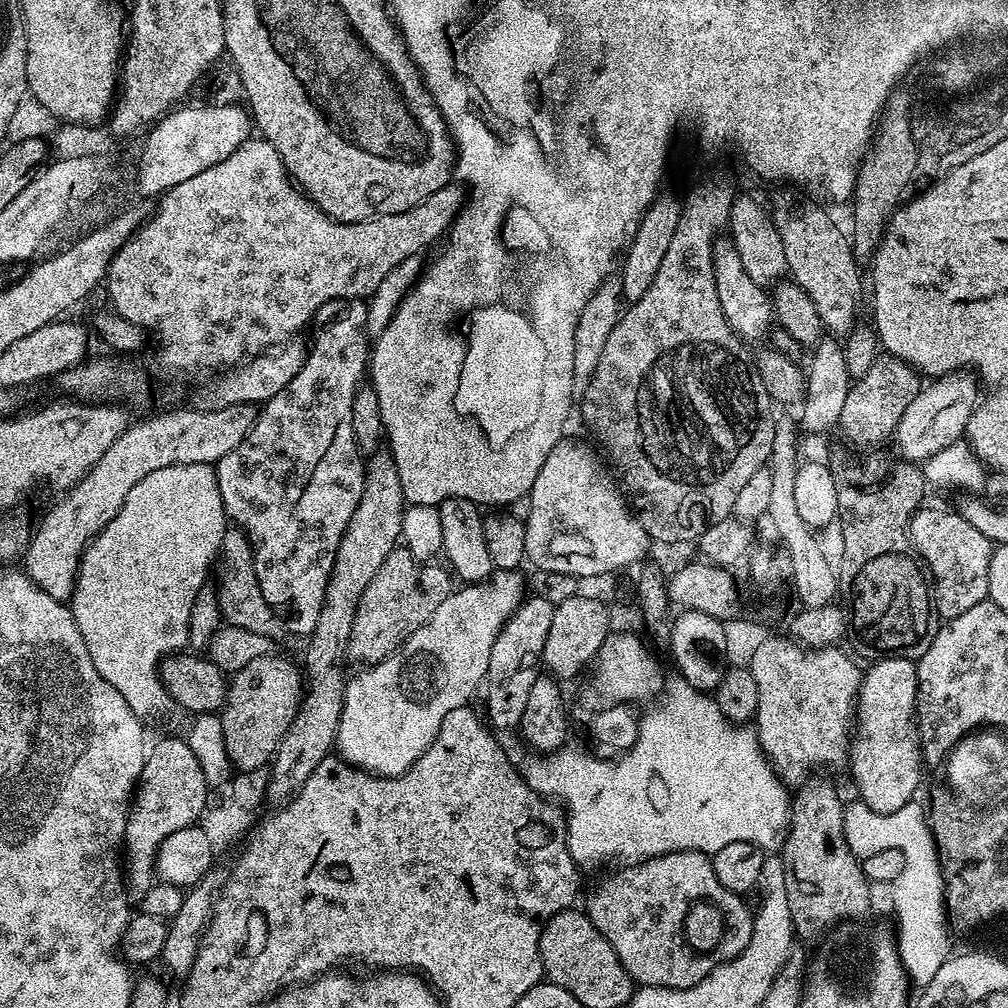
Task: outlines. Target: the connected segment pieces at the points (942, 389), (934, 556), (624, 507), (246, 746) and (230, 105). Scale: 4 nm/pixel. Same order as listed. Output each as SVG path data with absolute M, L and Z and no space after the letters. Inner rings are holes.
M964 370L952 372L948 376L937 376L925 383L914 402L906 406L906 414L902 414L896 427L894 441L897 450L901 452L899 455L905 461L923 462L937 454L938 450L959 441L965 435L971 412L978 403L976 384L977 377Z
M921 506L913 513L907 528L908 535L915 555L923 561L927 571L931 573L930 580L934 585L934 607L937 617L941 621L953 620L958 618L958 614L966 614L966 610L988 599L988 571L994 545L986 538L986 534L974 530L974 526L970 526L970 522L966 522L966 518L960 515L959 511L947 512L944 508L928 507Z
M571 438L558 441L554 450L550 450L546 462L542 462L542 470L538 470L538 478L534 478L531 491L533 509L530 510L529 518L524 525L526 530L524 555L527 563L529 565L532 563L533 569L557 571L558 574L577 577L607 572L616 574L620 572L619 568L627 569L649 555L650 541L639 516L630 507L621 485L614 479L613 473L606 467L597 449L589 444Z
M268 653L261 658L254 658L249 665L231 675L228 694L220 714L225 748L231 765L246 774L259 771L271 761L276 748L291 726L300 707L304 689L304 676L299 667L292 666L291 662L277 654Z
M219 102L220 104L200 104L197 108L184 108L177 106L159 121L147 129L148 137L140 148L140 161L136 164L136 192L140 196L159 197L169 192L178 182L186 182L194 178L194 174L202 174L202 170L210 170L222 162L222 158L230 158L238 146L247 142L254 132L254 124L249 113L243 107L239 108L236 102Z

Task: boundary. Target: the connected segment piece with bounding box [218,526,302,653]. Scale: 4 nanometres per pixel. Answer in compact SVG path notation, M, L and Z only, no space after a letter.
M235 526L229 527L228 531L224 533L218 553L218 568L219 564L220 584L218 583L218 591L223 619L227 621L228 624L238 626L242 630L254 630L254 634L262 634L266 638L270 638L273 645L280 646L280 644L285 644L290 651L298 651L297 653L299 653L302 648L301 641L293 636L292 631L282 622L282 618L278 618L274 614L274 610L266 602L266 598L262 598L262 590L258 586L256 575L254 574L254 566L252 565L252 544L249 543L247 536Z

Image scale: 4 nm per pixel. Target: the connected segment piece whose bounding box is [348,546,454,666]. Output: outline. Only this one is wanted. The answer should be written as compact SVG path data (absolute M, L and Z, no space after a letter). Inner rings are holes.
M397 546L386 556L385 561L378 568L378 573L374 574L374 578L370 580L369 586L366 586L362 598L359 599L348 643L348 653L351 659L354 658L360 661L360 664L368 666L385 660L401 648L411 634L431 618L436 608L454 590L454 584L450 580L452 579L451 573L445 567L442 569L434 565L419 563L405 546Z

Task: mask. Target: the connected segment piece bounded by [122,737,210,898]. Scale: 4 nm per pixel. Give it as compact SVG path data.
M183 738L162 739L145 757L143 772L137 781L133 799L129 805L128 821L124 831L122 845L122 875L126 881L126 892L129 897L144 897L154 884L154 857L160 843L174 831L182 830L197 823L208 806L206 798L210 791L194 752Z

